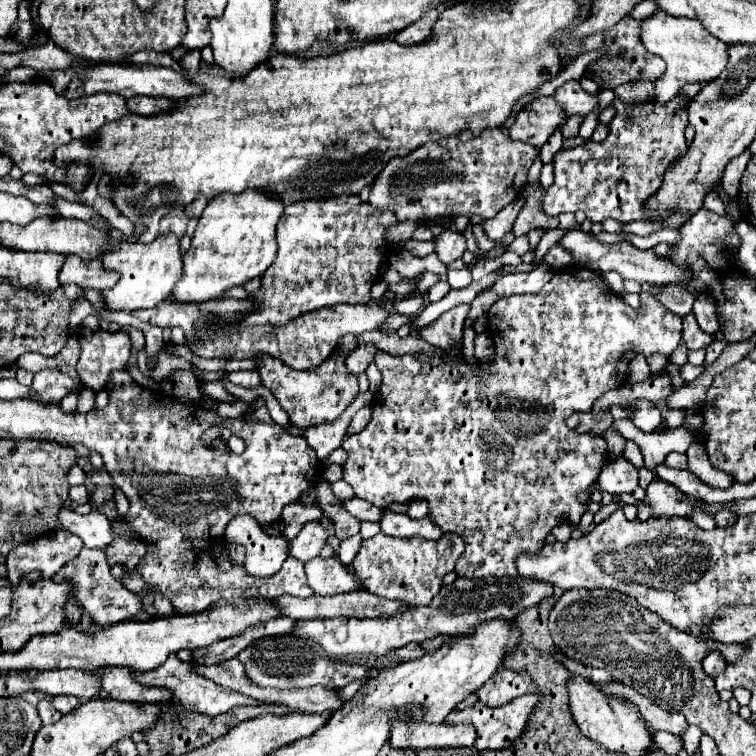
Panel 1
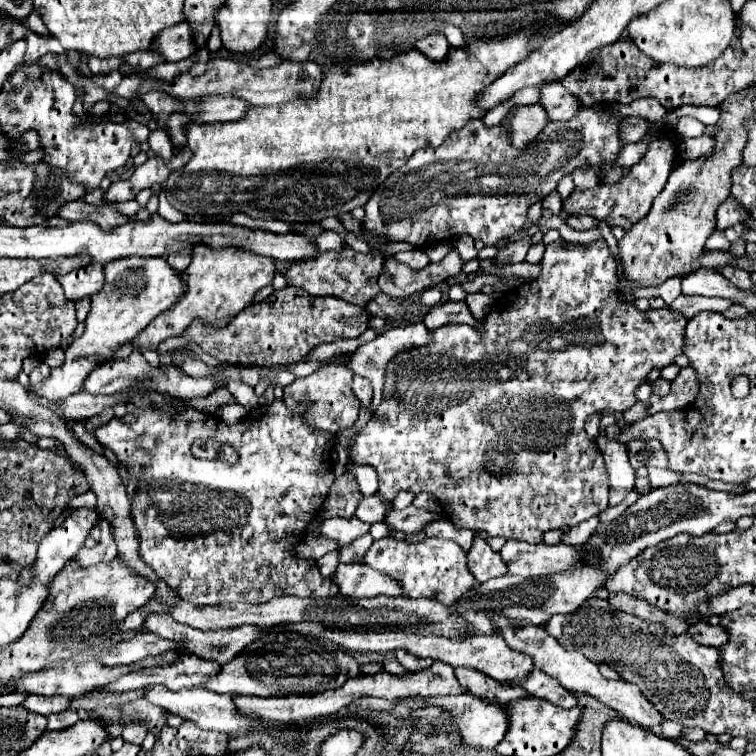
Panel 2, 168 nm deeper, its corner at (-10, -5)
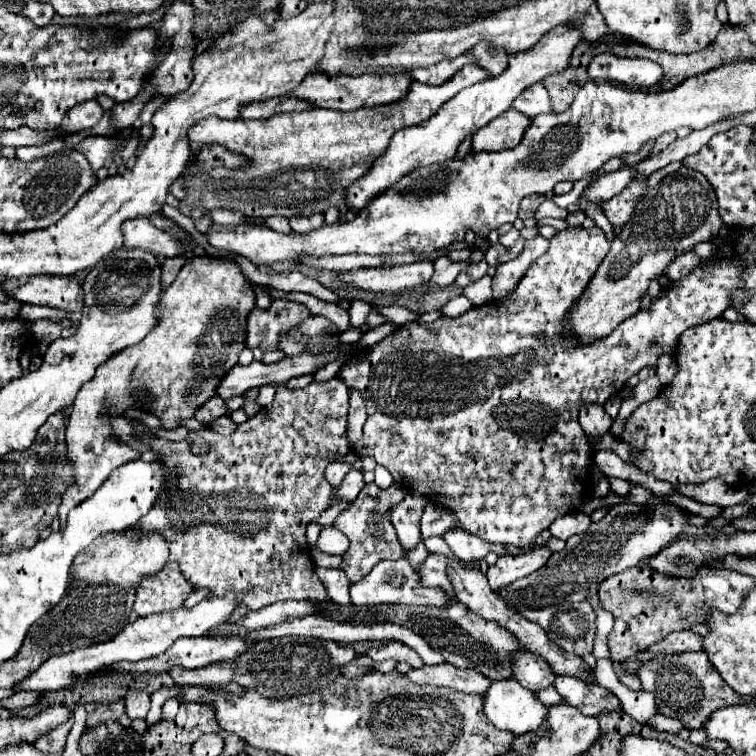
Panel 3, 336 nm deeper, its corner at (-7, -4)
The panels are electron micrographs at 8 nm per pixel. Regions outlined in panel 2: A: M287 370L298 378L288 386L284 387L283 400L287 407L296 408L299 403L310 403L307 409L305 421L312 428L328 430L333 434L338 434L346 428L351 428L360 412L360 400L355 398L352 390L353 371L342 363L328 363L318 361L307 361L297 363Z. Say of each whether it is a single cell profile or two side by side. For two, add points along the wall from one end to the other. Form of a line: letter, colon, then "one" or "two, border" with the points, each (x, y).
A: two, border (324, 363), (308, 375), (298, 377)

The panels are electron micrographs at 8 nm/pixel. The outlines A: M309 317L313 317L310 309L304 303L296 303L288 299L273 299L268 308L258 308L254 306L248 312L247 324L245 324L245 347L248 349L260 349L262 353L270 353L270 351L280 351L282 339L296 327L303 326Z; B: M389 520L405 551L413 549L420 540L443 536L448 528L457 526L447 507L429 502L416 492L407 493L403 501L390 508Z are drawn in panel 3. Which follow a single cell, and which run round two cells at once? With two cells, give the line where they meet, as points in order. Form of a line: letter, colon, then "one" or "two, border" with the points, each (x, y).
A: one
B: two, border (429, 502), (422, 508), (423, 511), (420, 515), (419, 533), (421, 539)

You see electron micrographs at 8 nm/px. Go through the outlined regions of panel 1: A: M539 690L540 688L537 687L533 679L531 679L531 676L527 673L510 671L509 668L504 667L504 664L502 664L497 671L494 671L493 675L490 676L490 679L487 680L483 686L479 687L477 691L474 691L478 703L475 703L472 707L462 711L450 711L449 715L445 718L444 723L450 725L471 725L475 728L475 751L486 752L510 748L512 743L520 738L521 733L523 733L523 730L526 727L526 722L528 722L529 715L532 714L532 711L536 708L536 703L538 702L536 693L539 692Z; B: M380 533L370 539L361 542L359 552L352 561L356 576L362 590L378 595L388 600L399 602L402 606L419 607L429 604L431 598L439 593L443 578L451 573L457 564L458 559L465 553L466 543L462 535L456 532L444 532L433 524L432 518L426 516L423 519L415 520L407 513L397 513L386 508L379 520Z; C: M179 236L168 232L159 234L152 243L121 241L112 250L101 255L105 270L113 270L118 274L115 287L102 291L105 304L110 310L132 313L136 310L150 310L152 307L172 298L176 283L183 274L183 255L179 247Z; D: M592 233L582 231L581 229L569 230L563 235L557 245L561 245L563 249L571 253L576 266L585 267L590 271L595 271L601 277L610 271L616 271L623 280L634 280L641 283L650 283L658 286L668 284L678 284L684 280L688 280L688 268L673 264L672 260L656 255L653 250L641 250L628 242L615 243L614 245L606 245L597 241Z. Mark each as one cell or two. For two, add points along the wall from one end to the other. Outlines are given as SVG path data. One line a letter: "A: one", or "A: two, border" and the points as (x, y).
A: two, border (535, 694), (522, 694), (494, 707), (487, 706), (480, 701), (478, 702)
B: two, border (381, 532), (395, 537), (427, 539), (435, 539), (444, 533)
C: one
D: one

